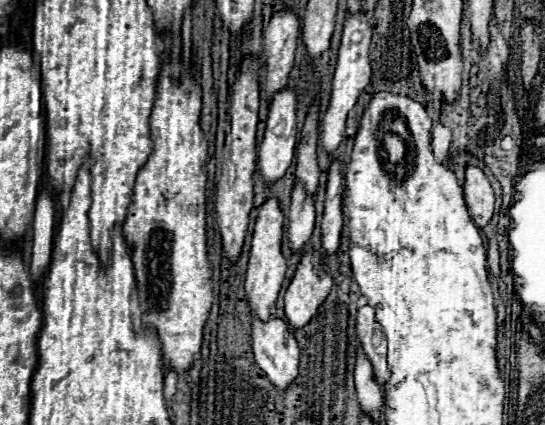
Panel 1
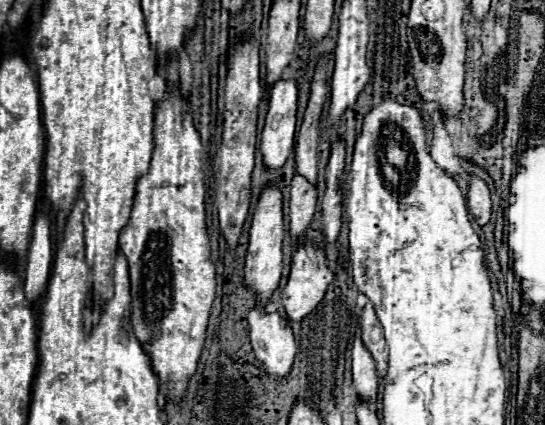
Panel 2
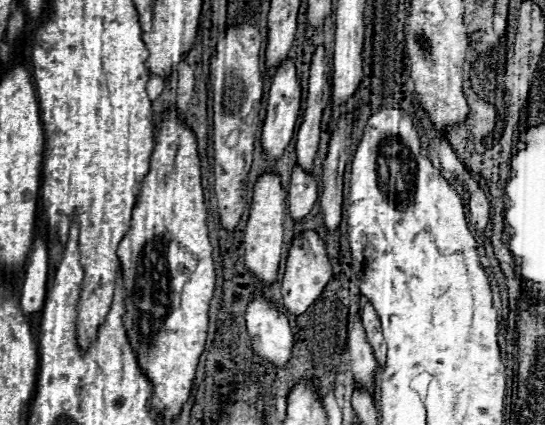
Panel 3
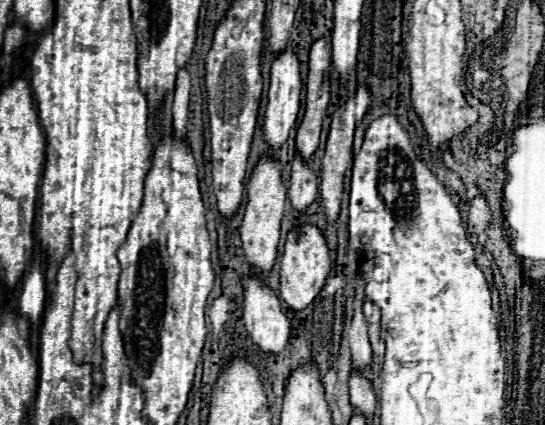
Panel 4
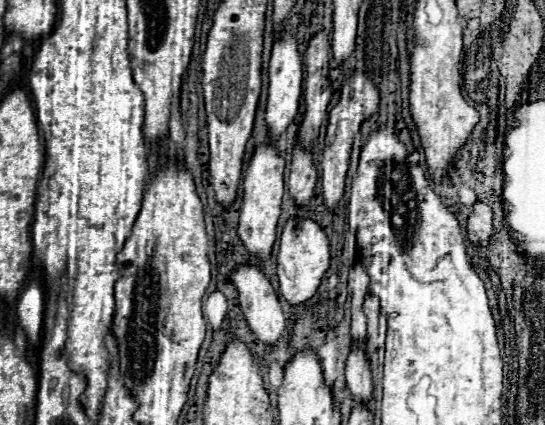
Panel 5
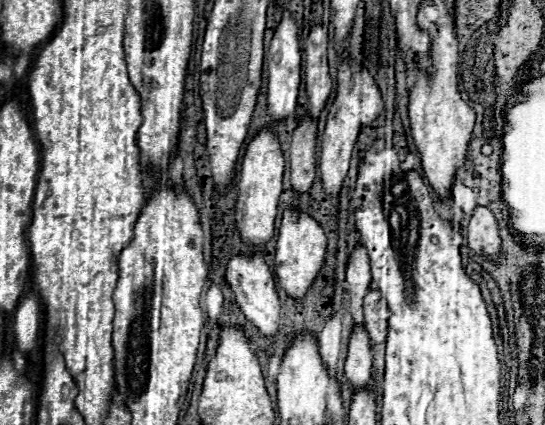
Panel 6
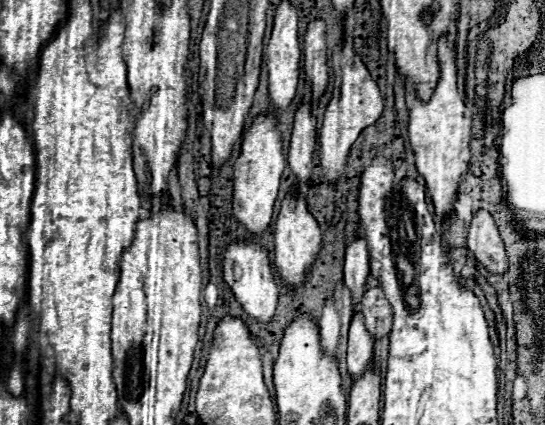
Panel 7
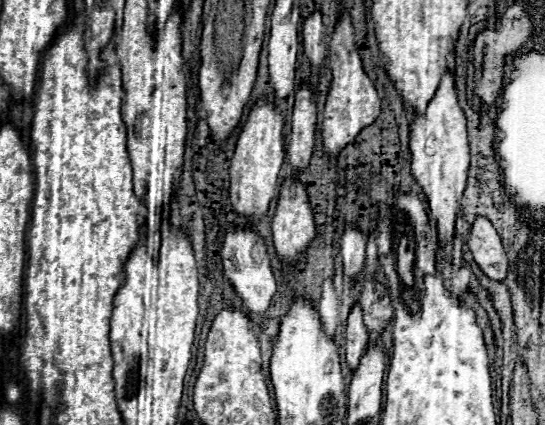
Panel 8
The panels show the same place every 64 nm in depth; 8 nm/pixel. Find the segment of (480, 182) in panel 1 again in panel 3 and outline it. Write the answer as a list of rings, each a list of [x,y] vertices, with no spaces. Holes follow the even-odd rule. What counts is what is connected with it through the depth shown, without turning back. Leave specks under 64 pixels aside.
[[[480,186],[472,192],[468,200],[468,208],[470,208],[470,228],[484,230],[490,220],[490,204],[486,192]]]

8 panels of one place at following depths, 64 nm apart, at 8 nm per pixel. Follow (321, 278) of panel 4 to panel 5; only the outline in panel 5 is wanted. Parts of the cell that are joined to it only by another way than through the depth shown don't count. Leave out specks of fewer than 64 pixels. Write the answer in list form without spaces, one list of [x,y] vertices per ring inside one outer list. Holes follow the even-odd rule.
[[[290,218],[282,230],[280,250],[278,250],[278,280],[280,280],[278,290],[286,298],[286,302],[298,306],[310,300],[316,294],[328,268],[330,268],[328,238],[322,232],[322,228],[312,220]]]

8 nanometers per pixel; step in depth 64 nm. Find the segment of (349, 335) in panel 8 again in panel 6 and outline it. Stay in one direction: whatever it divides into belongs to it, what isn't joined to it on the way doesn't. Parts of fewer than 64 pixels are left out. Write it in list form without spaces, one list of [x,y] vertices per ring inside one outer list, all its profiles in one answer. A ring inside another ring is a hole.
[[[364,328],[352,330],[344,374],[346,374],[348,382],[354,386],[354,390],[364,390],[370,382],[372,350],[370,350],[368,342],[370,342],[370,338],[368,338]]]

